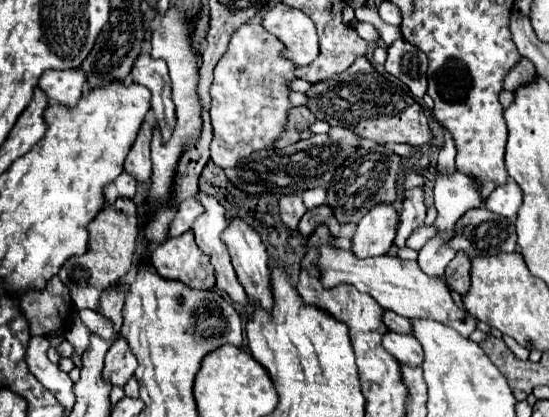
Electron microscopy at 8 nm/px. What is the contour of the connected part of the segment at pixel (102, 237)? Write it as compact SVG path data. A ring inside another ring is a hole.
M119 197L115 205L105 205L101 213L87 225L89 233L89 245L87 253L79 257L71 257L59 273L59 279L67 285L69 295L73 299L73 305L77 309L97 309L99 307L99 297L101 293L123 279L127 271L131 269L135 245L137 245L137 233L139 233L139 223L137 223L137 207L131 199Z

